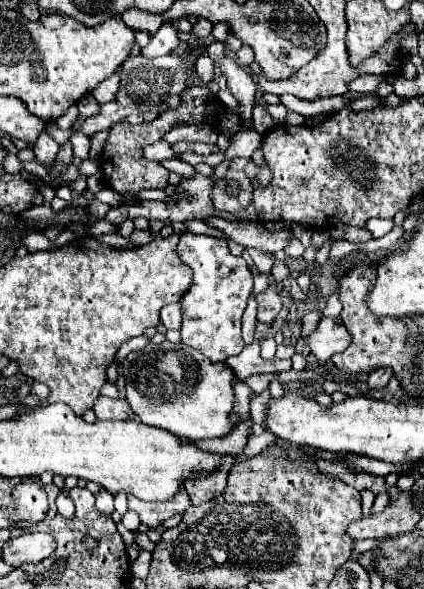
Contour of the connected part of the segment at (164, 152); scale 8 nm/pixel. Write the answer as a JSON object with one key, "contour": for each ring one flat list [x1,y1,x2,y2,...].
{"contour":[[158,140,158,142,154,142,154,144,144,146,142,156,148,158,148,160,154,160,154,162,162,162,162,160,166,160,166,158,176,158,176,154,172,152,170,144,164,142,164,140]]}

